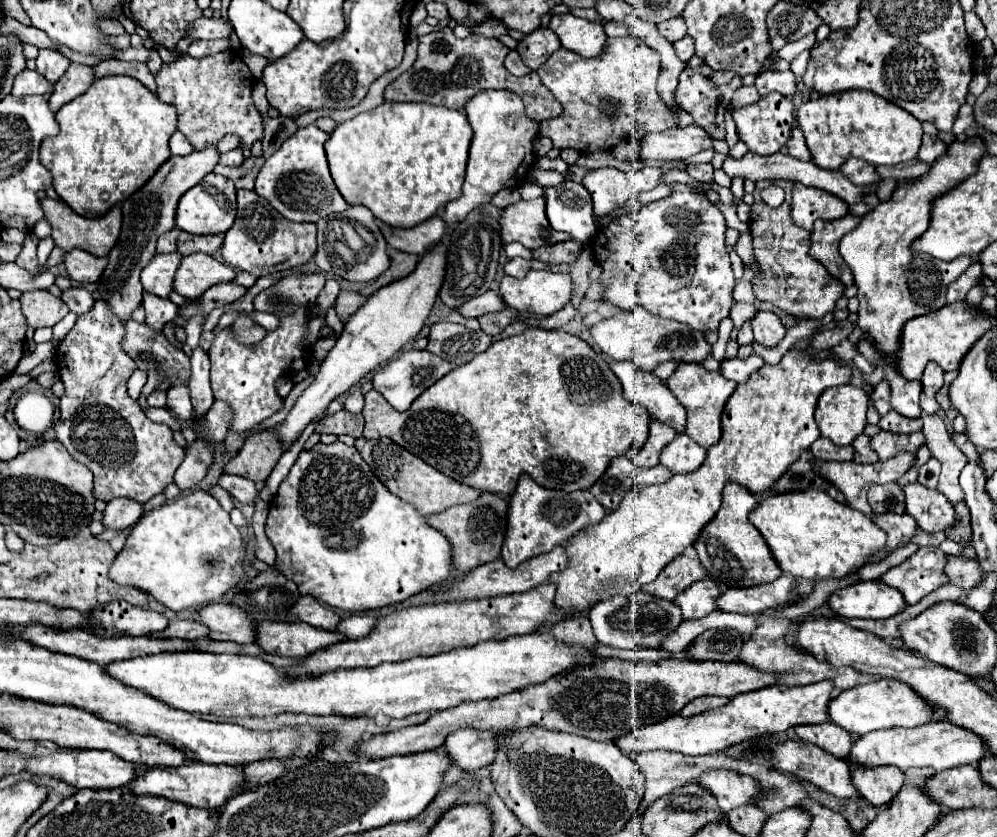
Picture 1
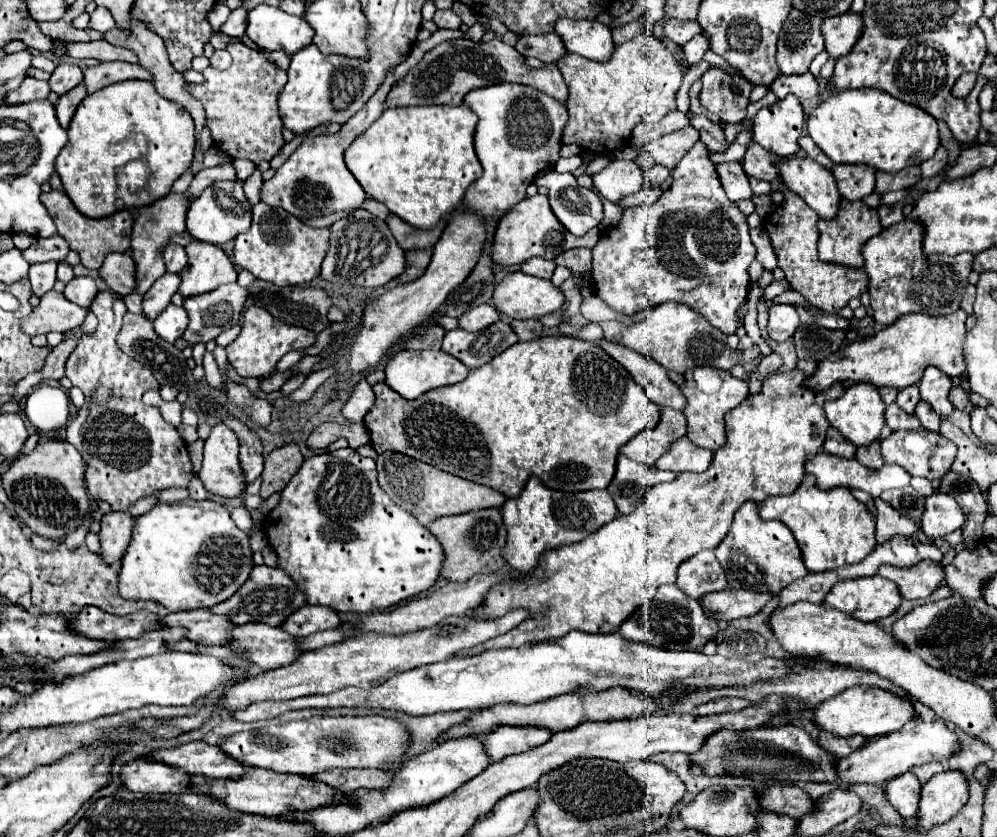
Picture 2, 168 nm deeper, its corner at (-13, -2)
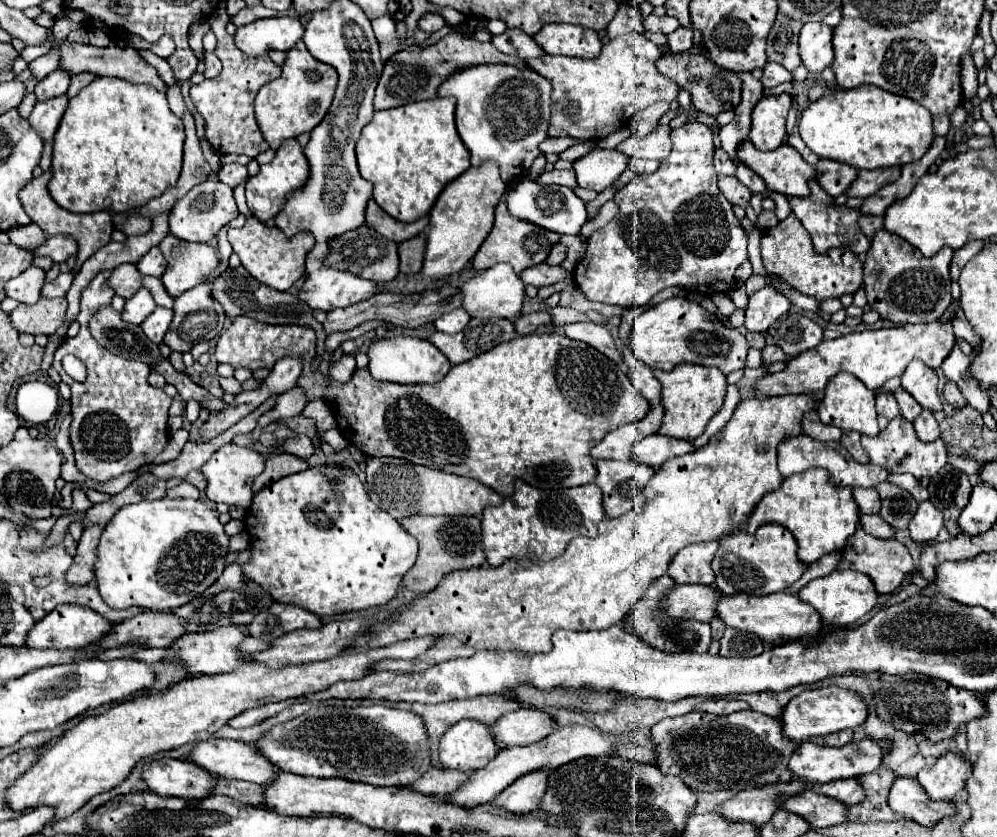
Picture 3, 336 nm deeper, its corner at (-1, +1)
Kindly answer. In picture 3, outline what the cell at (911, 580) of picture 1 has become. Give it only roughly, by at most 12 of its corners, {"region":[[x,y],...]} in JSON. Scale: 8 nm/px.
{"region":[[858,529],[836,569],[860,571],[892,593],[914,569],[896,539]]}

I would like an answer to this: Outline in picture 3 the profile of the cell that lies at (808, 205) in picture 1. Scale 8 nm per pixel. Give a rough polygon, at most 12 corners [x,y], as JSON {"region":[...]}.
{"region":[[750,139],[738,159],[770,191],[808,197],[816,169],[794,147],[764,153]]}

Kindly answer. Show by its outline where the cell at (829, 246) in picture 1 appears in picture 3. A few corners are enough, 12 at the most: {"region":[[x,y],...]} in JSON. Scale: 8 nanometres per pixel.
{"region":[[816,179],[808,199],[788,197],[816,251],[866,253],[860,211],[834,199]]}

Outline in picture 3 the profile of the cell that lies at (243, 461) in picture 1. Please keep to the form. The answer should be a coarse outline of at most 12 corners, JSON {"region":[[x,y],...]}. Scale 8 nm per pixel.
{"region":[[276,453],[254,479],[258,493],[286,475],[300,473],[310,465],[290,453]]}

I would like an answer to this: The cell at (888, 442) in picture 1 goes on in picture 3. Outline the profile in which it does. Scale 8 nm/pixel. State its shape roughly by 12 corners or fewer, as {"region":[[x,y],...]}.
{"region":[[902,415],[862,437],[870,463],[932,479],[946,465],[942,439],[924,443]]}

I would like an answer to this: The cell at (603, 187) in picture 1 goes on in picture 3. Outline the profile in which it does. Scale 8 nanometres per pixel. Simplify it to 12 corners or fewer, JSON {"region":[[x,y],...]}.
{"region":[[616,149],[574,161],[580,187],[604,191],[628,167]]}

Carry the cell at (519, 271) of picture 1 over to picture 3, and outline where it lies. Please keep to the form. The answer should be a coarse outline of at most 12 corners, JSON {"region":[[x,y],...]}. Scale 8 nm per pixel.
{"region":[[548,263],[530,267],[522,281],[534,287],[556,285],[570,273]]}

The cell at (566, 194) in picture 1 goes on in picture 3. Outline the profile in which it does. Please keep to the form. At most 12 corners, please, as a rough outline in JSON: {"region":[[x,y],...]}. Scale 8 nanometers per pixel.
{"region":[[518,179],[506,191],[512,217],[578,235],[586,207],[572,189]]}

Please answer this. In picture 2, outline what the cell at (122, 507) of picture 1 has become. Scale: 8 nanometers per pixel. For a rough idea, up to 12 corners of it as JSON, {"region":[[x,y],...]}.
{"region":[[110,512],[102,518],[100,554],[108,564],[122,558],[136,516]]}

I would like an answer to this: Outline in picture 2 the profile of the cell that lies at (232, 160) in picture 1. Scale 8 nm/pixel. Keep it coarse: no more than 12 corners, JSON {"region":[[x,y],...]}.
{"region":[[232,42],[228,70],[184,88],[246,180],[284,144],[286,72]]}

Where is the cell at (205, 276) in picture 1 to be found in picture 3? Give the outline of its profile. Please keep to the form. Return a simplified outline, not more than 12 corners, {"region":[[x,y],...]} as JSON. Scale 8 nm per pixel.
{"region":[[166,235],[158,247],[168,263],[170,297],[196,287],[220,265],[208,243]]}

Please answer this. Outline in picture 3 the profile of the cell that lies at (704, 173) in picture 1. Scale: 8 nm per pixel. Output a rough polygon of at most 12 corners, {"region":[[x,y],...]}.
{"region":[[720,177],[722,193],[732,205],[746,207],[752,193],[736,177]]}

